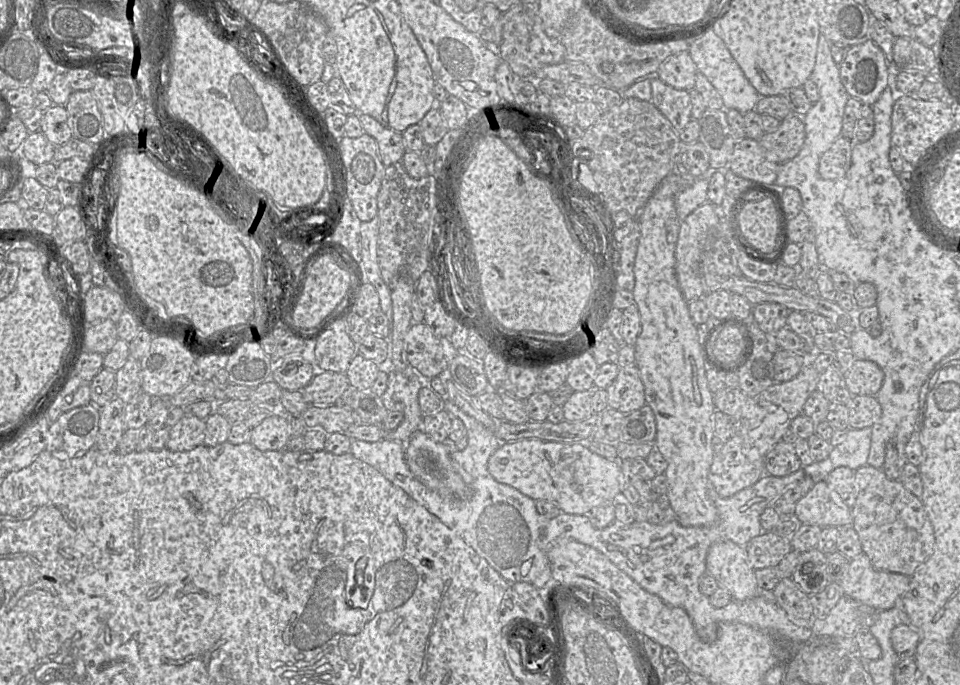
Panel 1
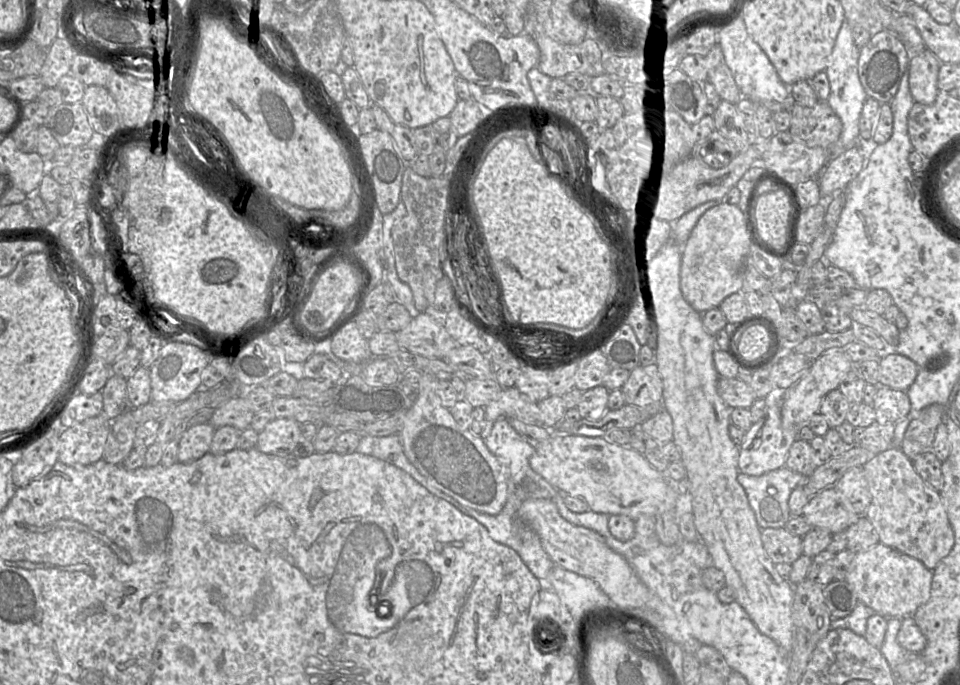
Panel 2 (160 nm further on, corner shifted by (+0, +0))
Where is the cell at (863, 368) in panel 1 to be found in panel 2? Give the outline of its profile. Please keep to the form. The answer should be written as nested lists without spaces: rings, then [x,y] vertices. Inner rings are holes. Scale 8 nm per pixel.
[[[894,352],[879,359],[878,385],[906,391],[915,381],[918,367],[910,358]]]

